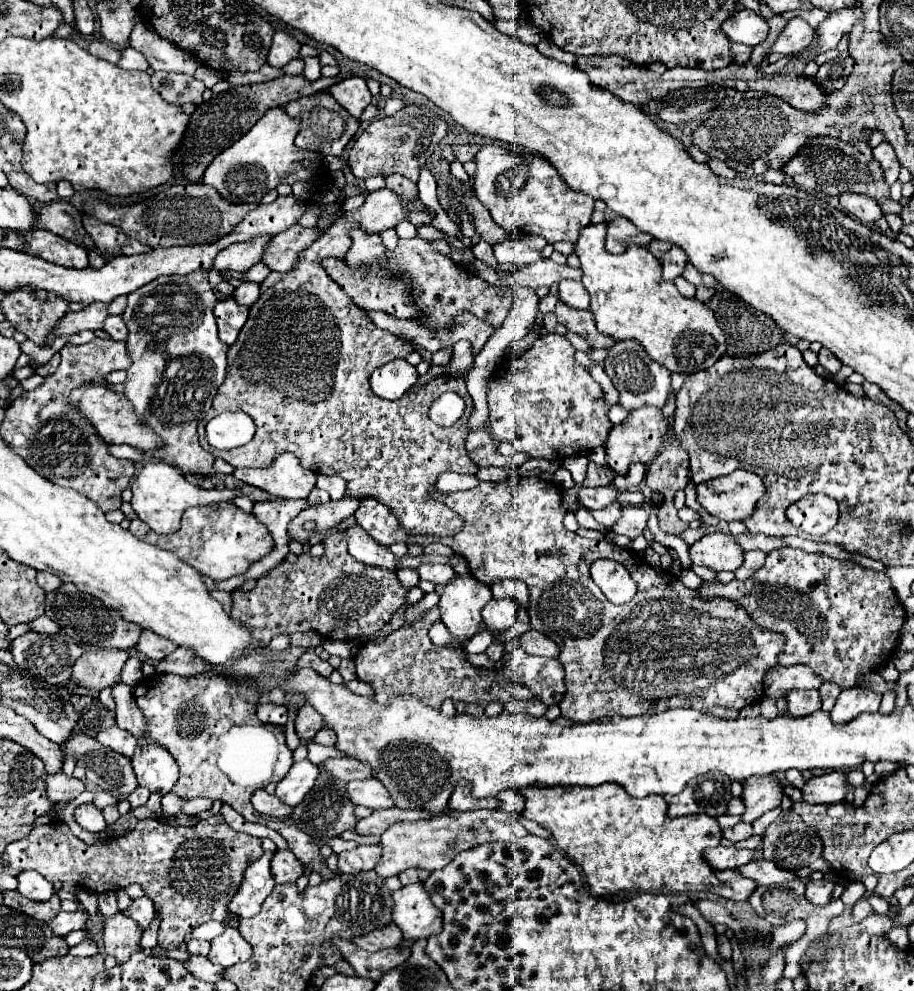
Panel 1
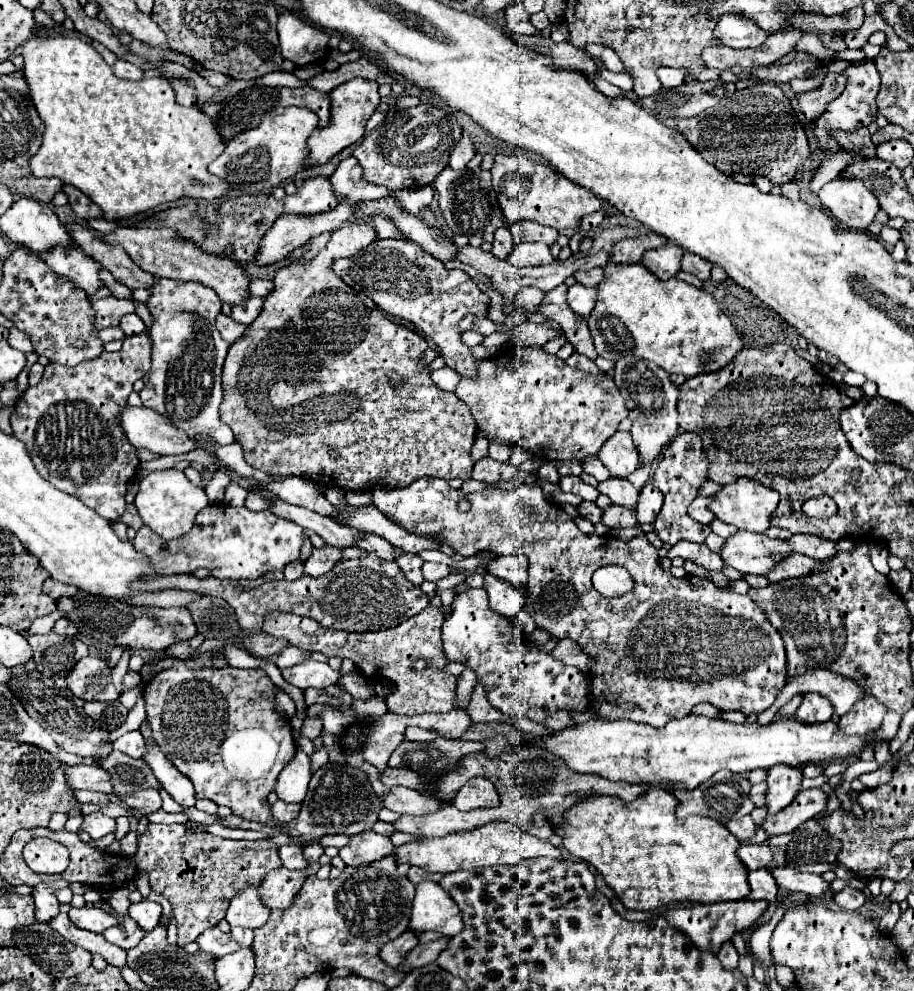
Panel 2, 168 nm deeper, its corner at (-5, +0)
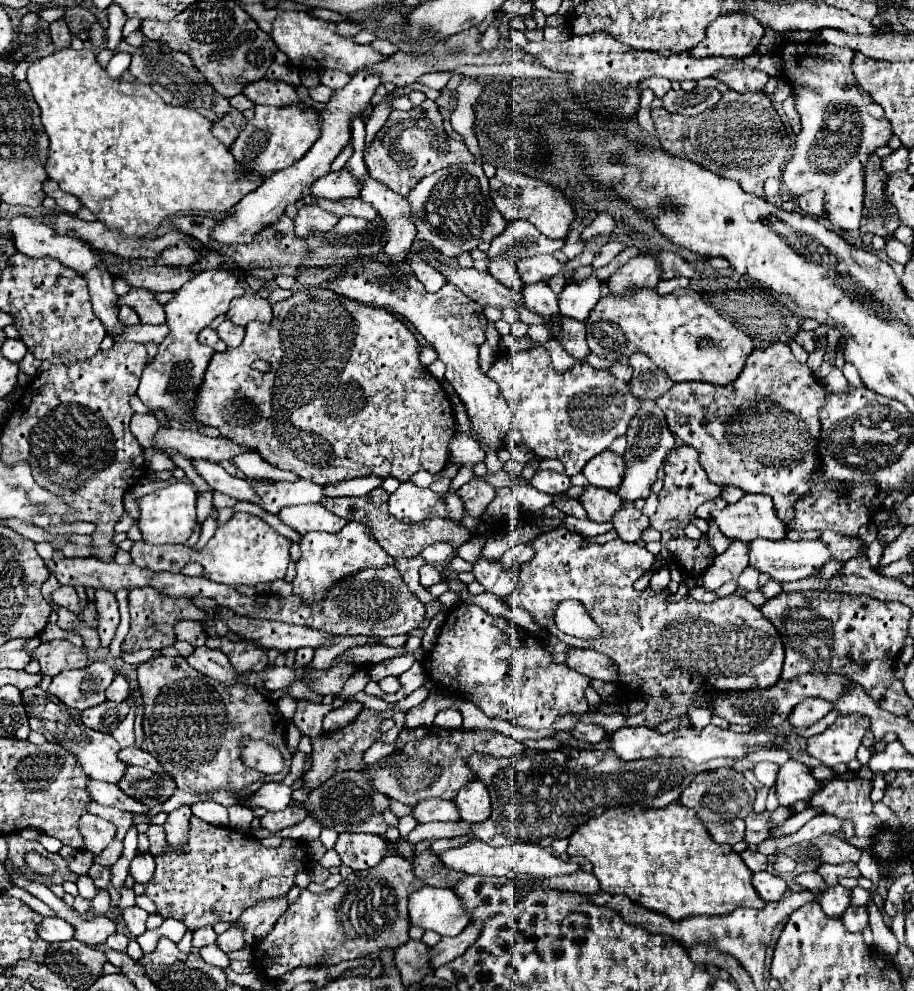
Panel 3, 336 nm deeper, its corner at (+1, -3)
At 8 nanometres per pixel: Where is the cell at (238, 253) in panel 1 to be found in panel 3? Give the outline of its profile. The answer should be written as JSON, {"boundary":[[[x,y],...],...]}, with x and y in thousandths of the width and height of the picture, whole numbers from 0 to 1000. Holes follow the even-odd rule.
{"boundary":[[[348,206],[330,208],[322,220],[324,240],[337,240],[344,234],[359,234],[370,226],[370,218],[352,212]]]}

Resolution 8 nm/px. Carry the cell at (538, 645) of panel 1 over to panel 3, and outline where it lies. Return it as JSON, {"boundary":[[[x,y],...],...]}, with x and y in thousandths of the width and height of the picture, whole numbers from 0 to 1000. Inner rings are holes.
{"boundary":[[[624,654],[621,656],[621,664],[619,670],[643,682],[650,686],[661,686],[661,688],[672,688],[674,686],[674,672],[667,664],[663,664],[661,660],[643,654],[643,656],[635,656],[635,654]]]}

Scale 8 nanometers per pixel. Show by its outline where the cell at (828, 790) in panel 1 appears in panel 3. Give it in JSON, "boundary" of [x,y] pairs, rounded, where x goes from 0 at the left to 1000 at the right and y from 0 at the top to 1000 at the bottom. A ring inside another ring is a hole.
{"boundary":[[[851,813],[847,819],[834,819],[834,821],[821,819],[816,825],[816,846],[814,848],[818,852],[836,850],[838,846],[842,846],[845,836],[858,831],[867,823],[867,819],[869,817],[864,813]]]}

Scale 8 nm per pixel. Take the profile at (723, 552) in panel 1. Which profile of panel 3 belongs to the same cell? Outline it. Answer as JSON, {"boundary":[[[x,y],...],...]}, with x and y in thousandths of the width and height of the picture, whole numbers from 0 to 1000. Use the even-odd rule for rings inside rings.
{"boundary":[[[827,543],[818,547],[818,561],[821,561],[821,571],[829,573],[829,577],[840,579],[845,585],[851,587],[862,587],[862,585],[875,585],[886,581],[893,573],[899,573],[908,565],[908,557],[902,547],[897,545],[875,545],[875,547],[864,547],[864,545],[836,545]]]}

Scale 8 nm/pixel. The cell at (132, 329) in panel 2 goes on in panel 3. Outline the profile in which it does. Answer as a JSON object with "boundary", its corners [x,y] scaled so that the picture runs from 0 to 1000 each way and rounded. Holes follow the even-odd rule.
{"boundary":[[[133,309],[130,311],[130,322],[133,326],[140,329],[149,329],[149,327],[153,327],[153,321],[147,317],[147,313],[141,309]]]}

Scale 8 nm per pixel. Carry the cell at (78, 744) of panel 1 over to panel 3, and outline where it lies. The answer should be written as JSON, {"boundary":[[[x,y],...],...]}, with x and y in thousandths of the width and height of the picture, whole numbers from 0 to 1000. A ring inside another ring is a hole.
{"boundary":[[[138,773],[136,783],[129,787],[129,795],[166,815],[168,811],[184,807],[190,801],[193,791],[190,787],[177,787],[160,775]]]}

